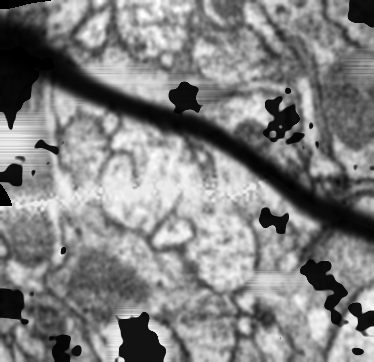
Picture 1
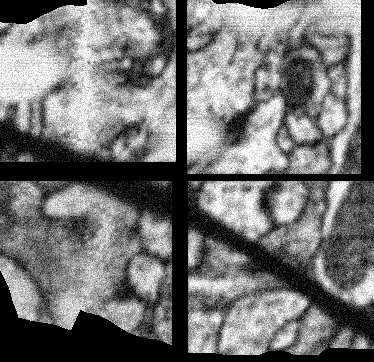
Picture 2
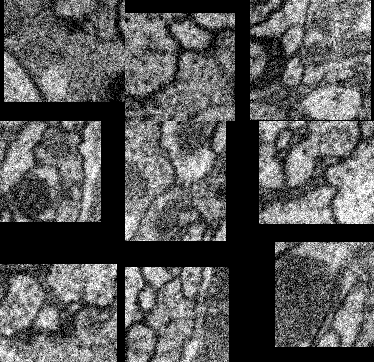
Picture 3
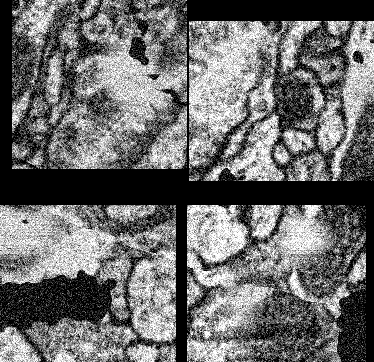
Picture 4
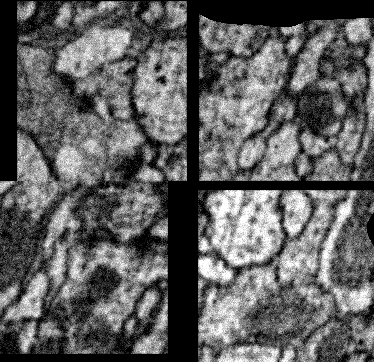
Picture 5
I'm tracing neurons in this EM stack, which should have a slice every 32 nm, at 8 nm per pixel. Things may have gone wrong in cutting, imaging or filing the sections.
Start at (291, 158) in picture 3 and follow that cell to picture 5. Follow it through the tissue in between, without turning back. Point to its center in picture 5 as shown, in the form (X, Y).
(87, 319)

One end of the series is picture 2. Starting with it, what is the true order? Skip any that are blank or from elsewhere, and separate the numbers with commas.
2, 4, 1, 5, 3

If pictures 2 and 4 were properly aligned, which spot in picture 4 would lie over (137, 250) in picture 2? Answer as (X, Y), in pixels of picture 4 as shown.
(131, 338)

